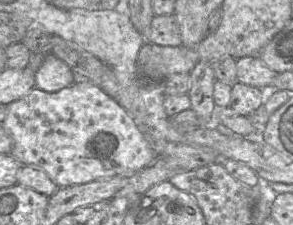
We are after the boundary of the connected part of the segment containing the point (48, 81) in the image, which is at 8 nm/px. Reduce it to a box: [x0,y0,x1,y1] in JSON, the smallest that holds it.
[35,55,75,92]

